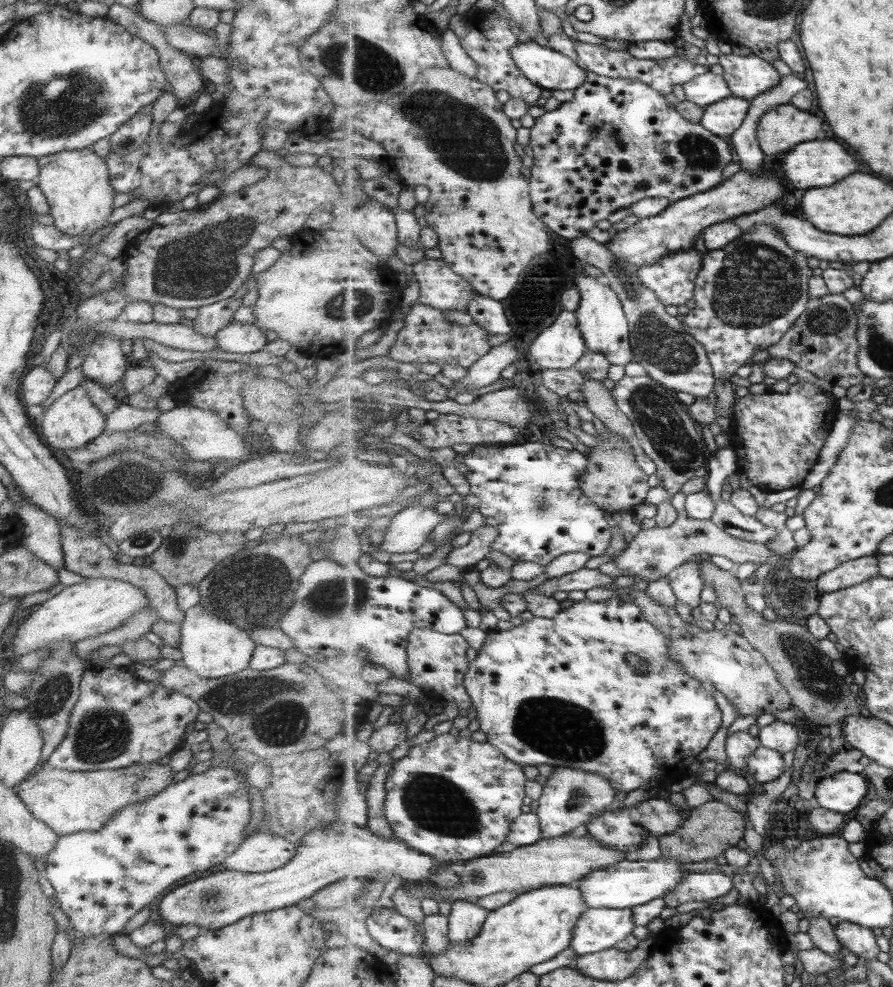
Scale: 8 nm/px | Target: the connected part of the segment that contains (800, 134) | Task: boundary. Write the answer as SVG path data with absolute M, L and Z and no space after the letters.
M792 103L784 104L766 114L760 125L759 137L768 154L792 152L802 142L818 140L824 126L822 118L802 112Z

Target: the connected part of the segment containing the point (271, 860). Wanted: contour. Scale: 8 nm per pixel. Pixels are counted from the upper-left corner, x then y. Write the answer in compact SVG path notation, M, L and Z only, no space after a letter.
M255 832L223 862L231 871L259 873L284 866L296 854L297 845L283 836Z

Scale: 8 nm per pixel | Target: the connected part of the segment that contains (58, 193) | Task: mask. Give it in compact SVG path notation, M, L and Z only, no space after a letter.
M89 147L82 150L63 150L56 154L48 154L37 158L39 162L39 176L37 185L41 188L50 205L50 215L54 219L54 226L66 237L82 237L82 244L90 243L92 236L100 231L100 226L106 225L114 209L115 190L111 185L109 168L104 157L98 156Z

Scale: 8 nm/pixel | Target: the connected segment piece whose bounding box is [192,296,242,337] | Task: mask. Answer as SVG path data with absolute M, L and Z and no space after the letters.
M234 297L223 298L218 302L198 308L199 315L192 320L196 332L204 336L215 336L234 316L234 312L242 306L242 299Z

